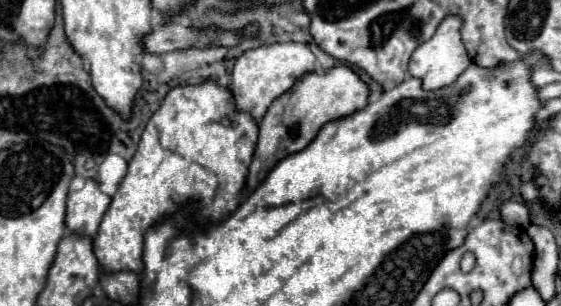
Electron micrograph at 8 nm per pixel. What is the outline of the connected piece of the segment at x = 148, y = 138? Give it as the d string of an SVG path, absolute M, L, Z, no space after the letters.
M206 80L196 86L174 86L166 98L162 100L160 108L148 120L140 144L136 148L134 158L128 164L128 172L120 182L112 202L102 218L98 234L94 236L94 254L104 270L132 270L142 272L142 242L144 232L156 224L160 218L174 214L180 204L194 202L192 208L196 210L196 220L212 220L218 222L232 214L246 196L246 176L248 166L252 162L252 154L258 140L258 122L246 114L238 112L234 106L232 92L226 86L220 86L214 80Z

